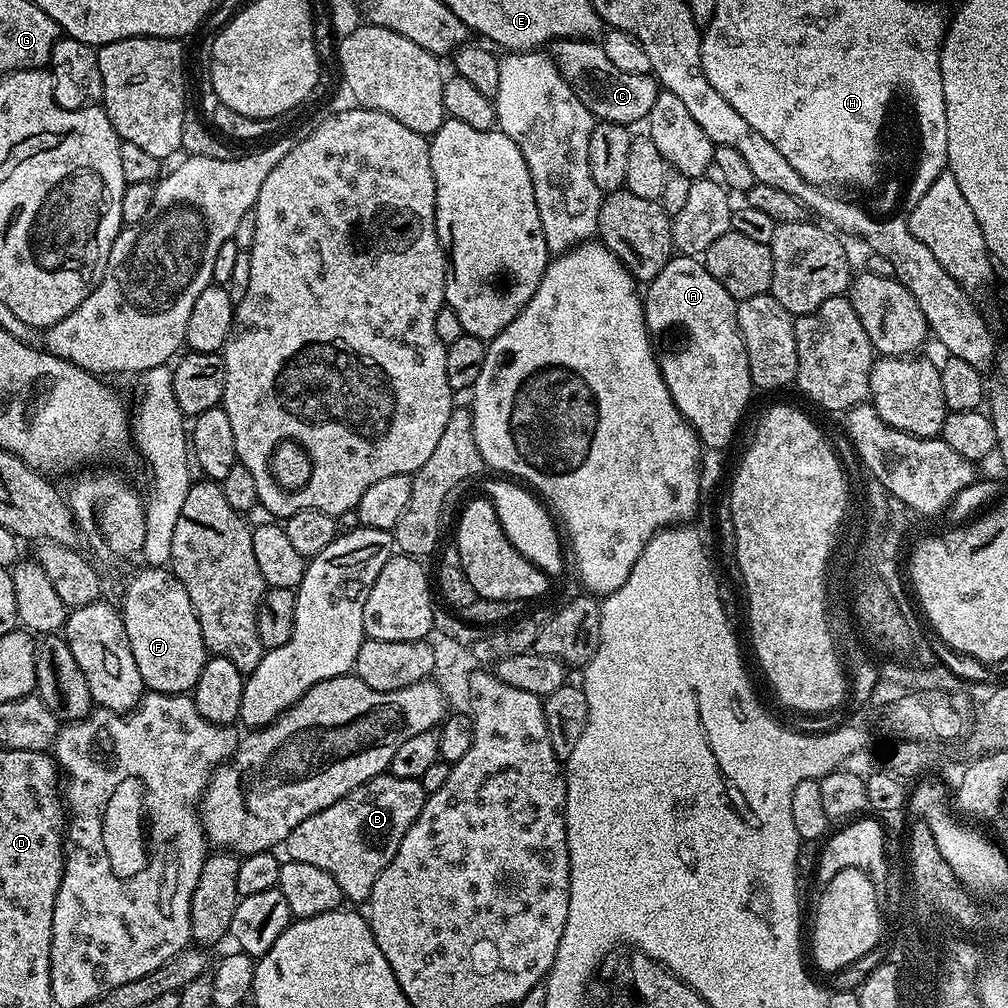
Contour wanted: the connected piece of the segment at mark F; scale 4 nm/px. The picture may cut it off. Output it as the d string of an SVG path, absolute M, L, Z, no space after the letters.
M144 566L141 569L124 592L122 607L126 638L130 638L134 662L138 662L138 674L142 674L145 689L191 693L198 682L198 674L204 669L206 649L190 594L186 594L186 586L182 586L167 567Z

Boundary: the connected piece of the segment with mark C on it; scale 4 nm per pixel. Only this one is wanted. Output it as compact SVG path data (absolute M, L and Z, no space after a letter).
M608 55L604 64L600 64L600 60L588 60L588 64L572 60L572 76L564 77L570 90L578 94L582 106L586 106L586 110L590 110L597 121L635 126L639 120L640 123L647 121L658 91L657 81L647 71L644 72L627 72L619 68L616 60Z

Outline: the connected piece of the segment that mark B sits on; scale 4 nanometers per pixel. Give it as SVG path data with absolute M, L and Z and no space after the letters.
M391 774L376 776L360 784L350 794L346 794L338 802L326 806L326 810L316 812L310 818L298 822L294 830L284 840L283 851L286 850L287 859L294 862L306 862L318 866L318 870L326 870L334 882L338 882L341 893L348 896L354 903L363 905L372 896L374 882L378 882L378 874L386 870L386 866L394 858L406 830L418 818L426 799L426 793L419 780L398 778Z

